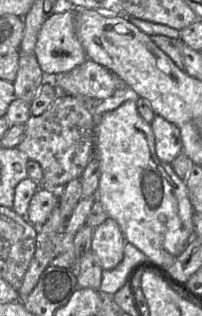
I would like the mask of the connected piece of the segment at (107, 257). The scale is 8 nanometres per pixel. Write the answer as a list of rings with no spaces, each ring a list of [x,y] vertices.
[[[108,218],[93,232],[91,251],[103,270],[112,270],[124,257],[126,239],[112,218]]]

